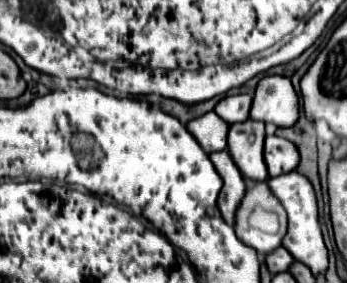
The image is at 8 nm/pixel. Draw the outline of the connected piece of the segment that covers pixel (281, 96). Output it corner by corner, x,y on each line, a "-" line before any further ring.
267,75
259,81
251,119
273,123
277,127
293,127
299,119
299,99
287,77

